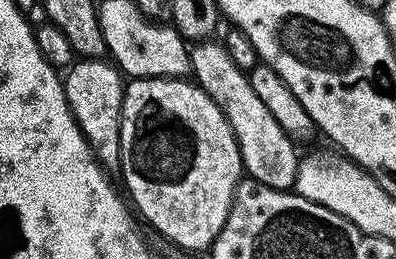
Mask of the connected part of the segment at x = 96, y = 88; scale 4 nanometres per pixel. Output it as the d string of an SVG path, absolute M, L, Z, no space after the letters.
M82 57L65 72L64 86L70 113L78 123L82 136L88 141L91 153L103 168L117 168L122 158L120 129L122 128L122 102L126 96L123 72L105 58Z

